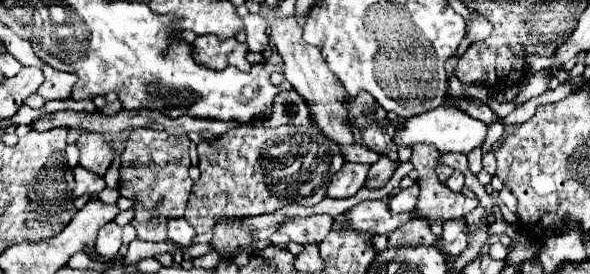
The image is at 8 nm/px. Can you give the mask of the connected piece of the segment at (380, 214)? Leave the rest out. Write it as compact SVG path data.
M362 201L350 211L346 211L344 215L336 217L334 229L342 229L344 223L348 221L354 229L362 229L362 231L368 229L376 235L384 235L384 233L394 231L402 223L408 223L414 217L418 217L416 209L404 215L394 215L384 201Z

